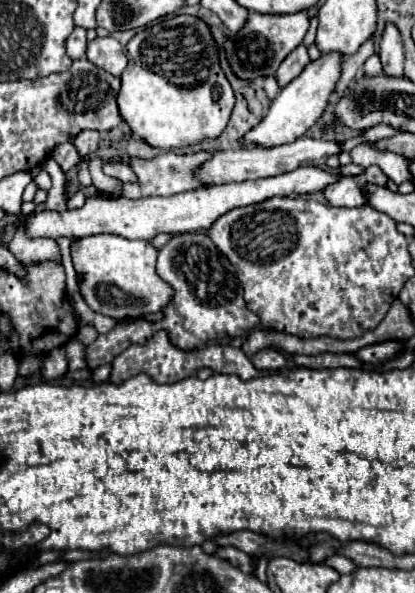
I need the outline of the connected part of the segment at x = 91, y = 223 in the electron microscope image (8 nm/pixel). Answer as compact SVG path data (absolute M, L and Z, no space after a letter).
M301 166L295 168L293 172L285 172L281 176L269 176L261 180L247 180L241 184L223 184L223 186L201 186L191 192L181 192L173 194L167 198L161 196L149 196L149 198L139 198L139 200L129 200L129 198L109 198L109 196L89 196L85 200L83 208L77 210L65 210L63 214L51 212L51 210L39 210L31 216L27 216L27 236L39 238L83 238L91 234L117 234L129 240L153 240L161 232L169 234L181 234L181 232L199 232L207 230L221 214L249 206L249 204L259 204L265 202L273 196L305 196L313 194L319 190L325 190L329 184L341 180L343 176L339 172L327 172L317 166Z

